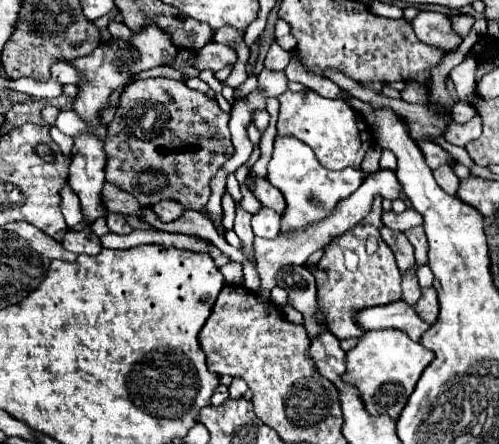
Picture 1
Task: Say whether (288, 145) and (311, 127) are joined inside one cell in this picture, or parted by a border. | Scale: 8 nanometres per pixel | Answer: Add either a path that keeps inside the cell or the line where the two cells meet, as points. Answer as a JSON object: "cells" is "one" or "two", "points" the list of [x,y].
{"cells":"two","points":[[278,136],[294,135],[313,149],[313,153],[321,162],[321,165],[324,165],[326,168],[335,171],[346,168],[360,169]]}

